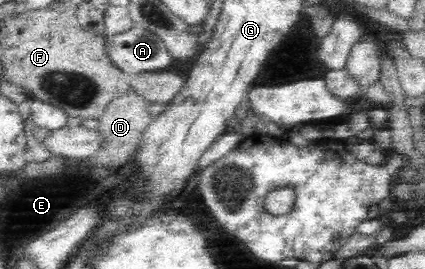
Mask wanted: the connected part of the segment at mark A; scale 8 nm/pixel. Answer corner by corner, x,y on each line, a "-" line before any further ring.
138,24
120,33
104,36
112,63
126,75
159,72
172,65
172,56
162,38

